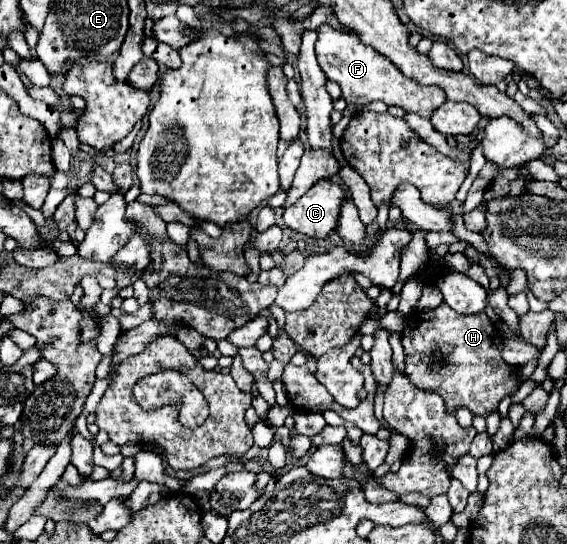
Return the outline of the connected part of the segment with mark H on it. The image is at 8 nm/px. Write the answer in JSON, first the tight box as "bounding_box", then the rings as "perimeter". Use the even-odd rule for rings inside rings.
{"bounding_box":[402,303,518,415],"perimeter":[[[446,303],[436,309],[418,313],[422,319],[408,319],[402,331],[404,353],[406,353],[406,373],[410,381],[426,391],[436,391],[448,411],[458,407],[468,407],[474,415],[490,415],[498,409],[504,395],[508,395],[518,383],[516,367],[508,365],[502,355],[502,337],[488,319],[484,311],[476,315],[460,315],[452,311]],[[430,359],[444,359],[446,365],[440,371],[430,371]]]}

